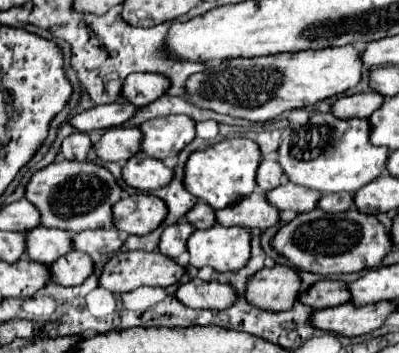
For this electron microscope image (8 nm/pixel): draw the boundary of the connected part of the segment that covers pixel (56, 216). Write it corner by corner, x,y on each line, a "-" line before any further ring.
55,161
45,169
37,171
29,185
25,199
29,199
41,213
41,225
65,229
71,233
81,233
85,229
113,229
113,205
121,199
121,185
113,177
111,171
99,165
91,165
91,161

